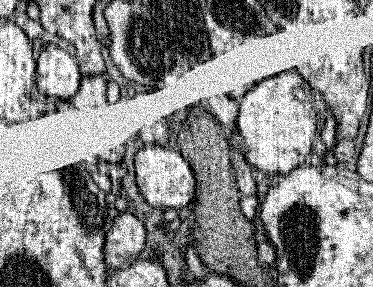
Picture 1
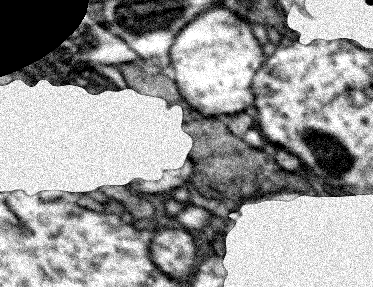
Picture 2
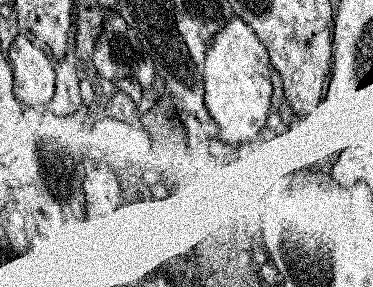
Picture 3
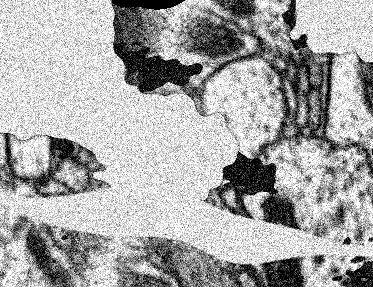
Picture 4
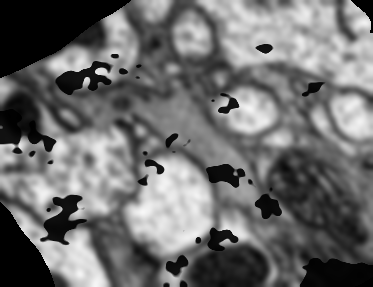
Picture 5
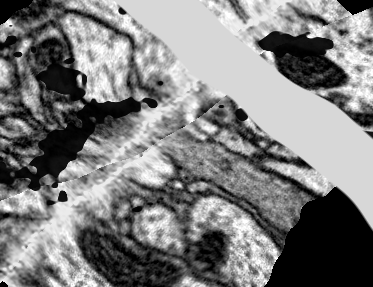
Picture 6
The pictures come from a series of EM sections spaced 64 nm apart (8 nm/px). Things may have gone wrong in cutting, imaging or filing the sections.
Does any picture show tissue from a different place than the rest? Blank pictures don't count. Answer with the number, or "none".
none

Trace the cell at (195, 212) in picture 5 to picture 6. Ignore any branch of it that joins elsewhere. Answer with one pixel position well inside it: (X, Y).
(101, 66)

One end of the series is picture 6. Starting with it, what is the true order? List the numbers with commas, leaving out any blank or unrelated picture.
6, 3, 1, 4, 2, 5

